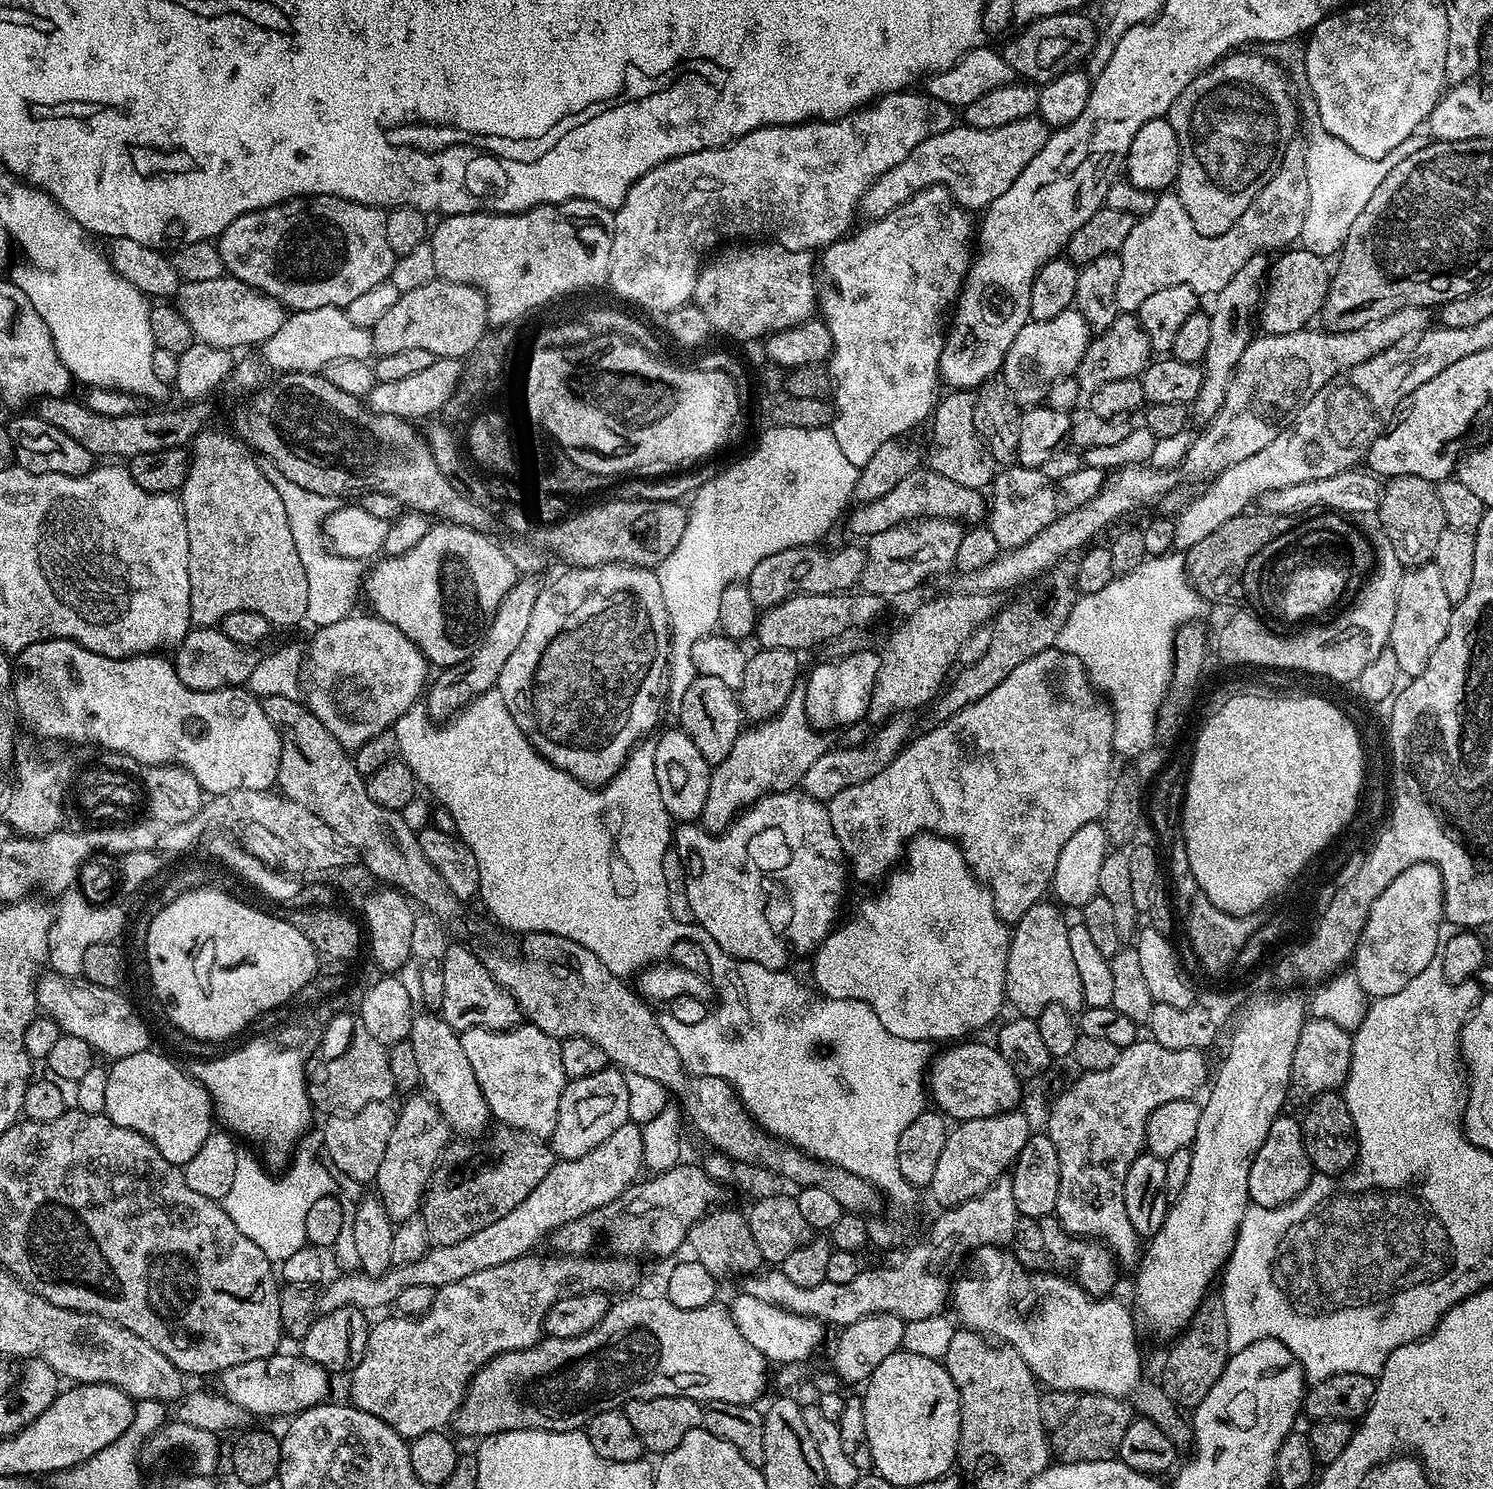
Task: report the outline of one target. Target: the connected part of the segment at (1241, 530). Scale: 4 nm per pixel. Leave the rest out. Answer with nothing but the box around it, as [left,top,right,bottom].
[1184,514,1294,601]

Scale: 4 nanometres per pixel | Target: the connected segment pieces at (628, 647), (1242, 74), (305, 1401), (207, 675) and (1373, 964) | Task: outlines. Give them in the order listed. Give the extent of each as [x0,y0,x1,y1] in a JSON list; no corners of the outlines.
[[498,564,670,786],[1167,50,1298,236],[218,1352,331,1418],[174,626,261,692],[1350,864,1444,998]]

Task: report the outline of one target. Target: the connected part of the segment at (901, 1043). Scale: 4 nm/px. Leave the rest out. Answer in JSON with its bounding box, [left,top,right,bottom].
[660,942,934,1174]

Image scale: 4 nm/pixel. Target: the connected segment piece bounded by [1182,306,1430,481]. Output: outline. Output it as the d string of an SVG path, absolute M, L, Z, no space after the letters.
M1406 306L1402 310L1394 310L1394 314L1386 314L1386 318L1378 318L1378 322L1370 322L1370 326L1362 326L1358 330L1349 332L1305 330L1277 336L1257 335L1246 346L1242 358L1238 358L1238 366L1233 370L1230 382L1226 386L1226 398L1218 414L1203 425L1204 432L1195 433L1190 450L1184 459L1182 472L1192 480L1207 481L1209 478L1219 476L1230 466L1258 454L1262 446L1270 446L1270 442L1274 442L1274 438L1281 430L1279 423L1272 424L1272 408L1281 408L1284 412L1290 411L1289 413L1298 410L1306 402L1310 402L1310 398L1314 398L1314 394L1318 394L1318 390L1322 390L1322 386L1326 386L1326 382L1330 382L1340 372L1350 370L1374 358L1374 354L1382 354L1382 350L1402 342L1404 338L1427 332L1430 327L1428 316L1430 316L1429 309Z

